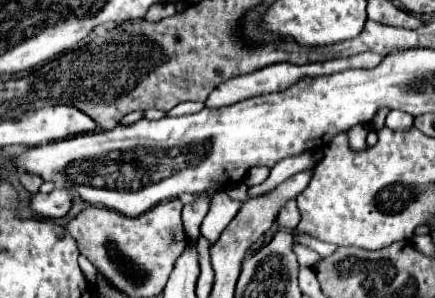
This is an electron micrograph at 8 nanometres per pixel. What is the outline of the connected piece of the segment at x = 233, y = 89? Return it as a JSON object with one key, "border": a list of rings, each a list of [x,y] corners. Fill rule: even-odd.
{"border":[[[363,52],[363,54],[357,54],[357,56],[349,56],[349,58],[335,58],[335,60],[325,60],[325,62],[315,62],[315,64],[303,64],[303,66],[295,66],[295,64],[271,64],[271,66],[265,66],[257,72],[251,72],[251,74],[243,74],[243,76],[235,76],[235,78],[229,78],[227,82],[219,84],[207,98],[205,106],[209,108],[221,108],[221,106],[231,106],[239,100],[247,100],[247,98],[253,98],[253,96],[261,96],[261,94],[267,94],[267,92],[279,92],[279,90],[287,90],[289,86],[297,84],[299,80],[303,78],[315,78],[315,76],[329,76],[329,74],[337,74],[337,72],[343,72],[347,68],[375,68],[383,58],[375,52]]]}

